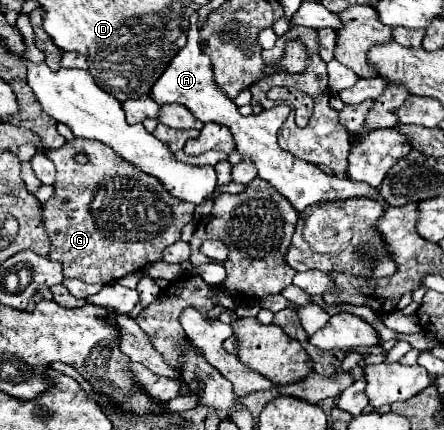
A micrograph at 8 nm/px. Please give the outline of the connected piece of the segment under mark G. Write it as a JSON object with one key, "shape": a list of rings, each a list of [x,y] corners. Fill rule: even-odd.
{"shape":[[[74,139],[66,141],[66,145],[62,145],[60,149],[48,151],[48,157],[56,165],[56,191],[54,197],[44,203],[44,225],[52,241],[50,259],[62,263],[62,271],[66,277],[108,285],[128,273],[142,271],[146,263],[162,261],[164,249],[180,239],[182,227],[194,217],[196,205],[182,203],[174,195],[168,195],[168,191],[160,187],[160,179],[156,179],[154,175],[144,175],[144,171],[132,167],[132,163],[126,163],[126,159],[120,159],[120,155],[116,155],[104,143]],[[80,151],[90,157],[90,163],[84,167],[74,163],[74,155]]]}

